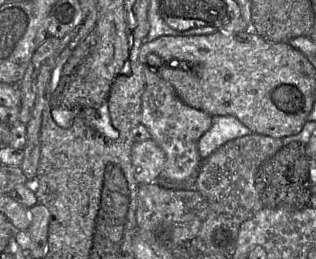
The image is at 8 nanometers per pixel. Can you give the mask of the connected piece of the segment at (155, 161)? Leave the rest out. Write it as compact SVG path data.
M151 139L136 142L131 149L131 160L138 185L149 184L159 180L165 164L165 153Z

